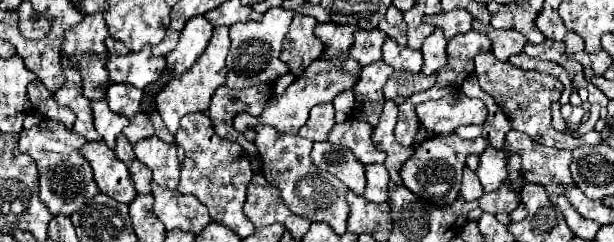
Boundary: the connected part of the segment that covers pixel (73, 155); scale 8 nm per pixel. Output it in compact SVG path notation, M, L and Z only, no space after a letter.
M42 120L36 128L20 132L20 152L28 152L34 158L40 174L40 200L50 208L54 216L72 216L88 202L88 198L98 192L92 176L92 166L88 160L84 160L84 156L80 156L80 148L84 144L88 144L84 136L74 134L56 120Z

